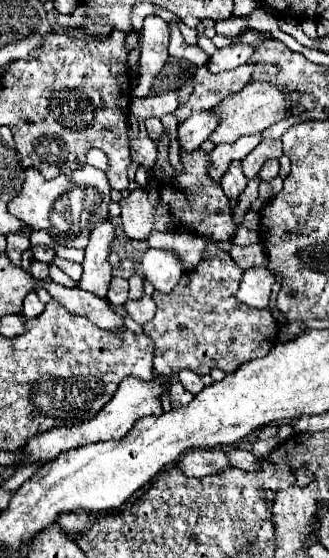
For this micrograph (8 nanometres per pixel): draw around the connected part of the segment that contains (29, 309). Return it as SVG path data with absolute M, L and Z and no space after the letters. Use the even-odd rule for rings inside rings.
M30 292L26 298L24 298L24 308L22 308L22 314L26 318L36 318L44 312L44 304L40 302L40 298L36 296L36 292Z

